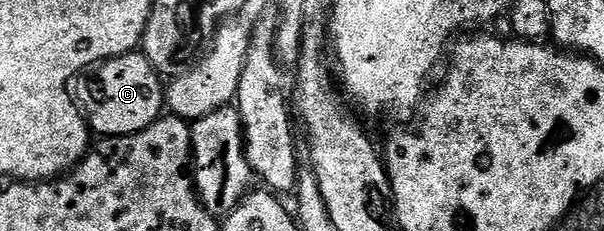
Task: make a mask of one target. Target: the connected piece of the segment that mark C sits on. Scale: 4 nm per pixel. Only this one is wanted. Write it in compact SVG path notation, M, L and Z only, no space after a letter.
M144 53L106 59L100 65L86 70L76 80L75 99L90 128L101 137L139 133L150 127L156 119L162 118L167 107L167 91L162 76L158 75L151 61L147 61Z

